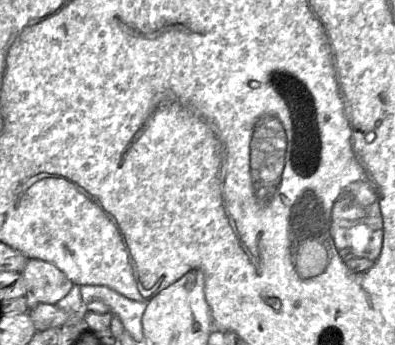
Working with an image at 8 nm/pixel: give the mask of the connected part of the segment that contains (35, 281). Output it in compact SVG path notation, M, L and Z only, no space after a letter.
M28 258L22 276L26 282L26 300L29 311L39 304L56 304L64 298L74 283L54 264Z

